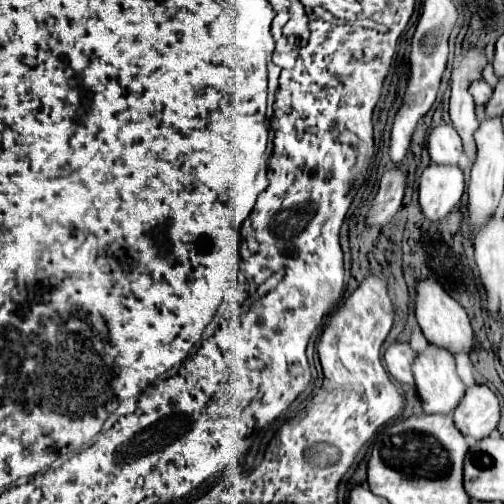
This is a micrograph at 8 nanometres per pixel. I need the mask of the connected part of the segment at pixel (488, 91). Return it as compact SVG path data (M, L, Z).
M484 79L472 81L472 85L468 87L468 91L470 91L470 95L474 97L474 103L476 103L476 105L486 105L488 99L492 97L492 87L490 87Z

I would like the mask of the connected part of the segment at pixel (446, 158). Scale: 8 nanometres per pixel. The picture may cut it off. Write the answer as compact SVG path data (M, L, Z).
M440 125L430 131L426 149L431 163L456 165L462 155L462 141L452 125Z

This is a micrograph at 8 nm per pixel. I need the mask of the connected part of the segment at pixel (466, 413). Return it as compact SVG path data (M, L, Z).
M486 385L468 387L464 399L454 411L454 423L468 439L480 441L488 437L500 419L500 405L496 395Z

